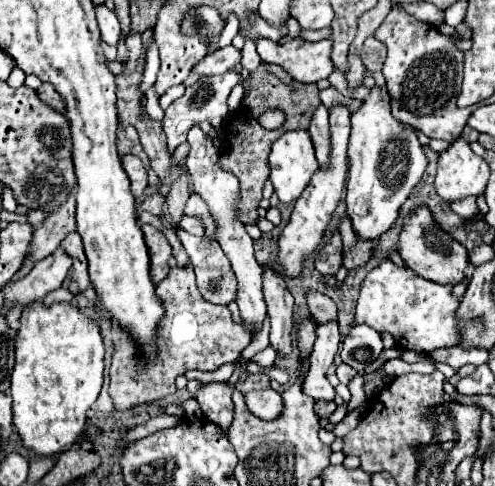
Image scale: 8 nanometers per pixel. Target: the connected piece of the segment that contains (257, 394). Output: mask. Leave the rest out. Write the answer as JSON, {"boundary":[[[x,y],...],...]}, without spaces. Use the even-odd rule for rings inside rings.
{"boundary":[[[263,389],[263,391],[251,391],[245,395],[247,407],[253,415],[257,415],[259,419],[271,421],[275,417],[281,415],[283,411],[283,399],[277,391],[273,389]]]}

